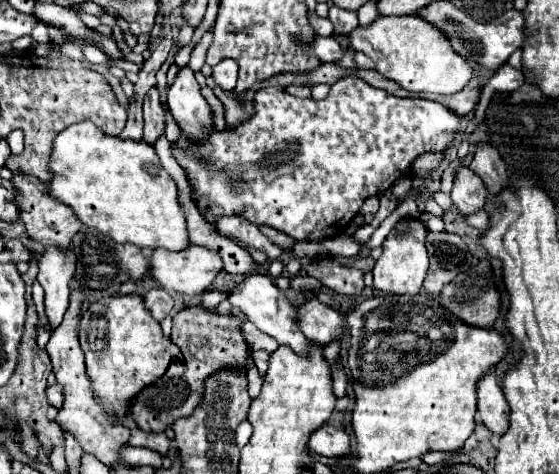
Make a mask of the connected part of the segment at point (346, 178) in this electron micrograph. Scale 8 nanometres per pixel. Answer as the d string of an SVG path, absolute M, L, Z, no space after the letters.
M343 77L335 85L331 85L329 95L325 99L321 99L321 101L311 99L311 97L309 99L297 99L297 97L289 95L281 87L259 89L255 93L255 101L253 101L253 115L247 121L239 123L237 127L225 127L223 131L217 131L215 123L213 123L211 135L207 135L209 139L205 139L199 145L191 143L189 147L181 147L181 145L173 143L171 145L171 153L173 153L173 157L177 159L177 163L183 169L187 169L187 165L201 165L201 195L197 195L195 199L197 199L197 207L199 207L199 211L203 215L211 215L211 217L217 217L217 219L239 215L239 217L245 217L247 221L251 221L257 227L267 225L271 229L277 229L277 231L289 235L295 241L323 241L323 239L329 239L329 237L345 233L347 227L351 225L353 217L359 213L363 201L367 197L371 197L371 195L387 191L399 177L405 177L409 173L411 163L413 163L413 159L417 155L421 155L425 151L445 151L451 145L453 135L455 135L457 129L459 129L459 117L453 111L449 111L445 105L437 103L437 101L429 101L429 99L401 99L401 97L389 95L383 89L371 87L369 83L365 83L359 77Z

